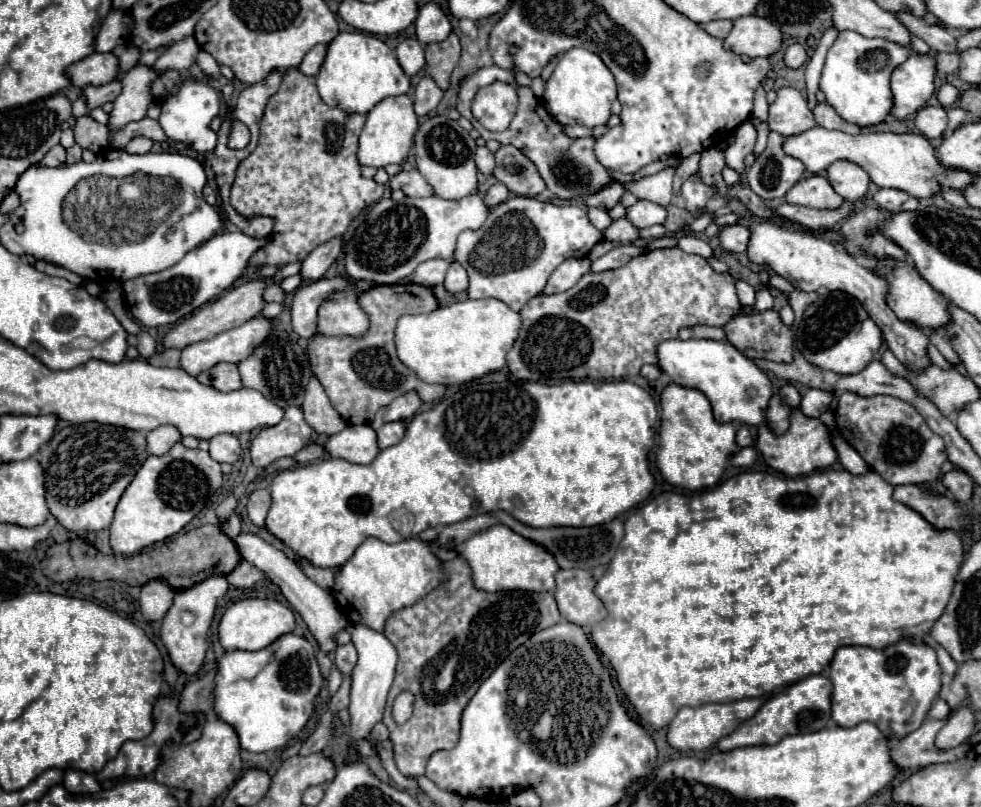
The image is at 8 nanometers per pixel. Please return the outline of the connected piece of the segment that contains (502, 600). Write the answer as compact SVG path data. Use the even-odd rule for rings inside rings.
M464 557L446 561L444 569L450 577L448 593L444 589L436 589L416 605L396 611L388 619L384 629L384 635L392 641L392 645L398 651L398 665L382 721L390 729L390 739L394 741L396 765L404 775L422 775L426 769L426 761L430 759L432 753L440 749L452 749L458 741L462 709L476 693L476 689L482 685L482 681L490 677L490 673L506 659L506 655L510 655L518 645L522 645L532 633L562 621L552 593L528 593L528 591L488 593L476 589L472 581L472 569L468 561L464 561ZM400 691L410 691L416 695L414 713L402 725L398 725L392 719L392 701Z

